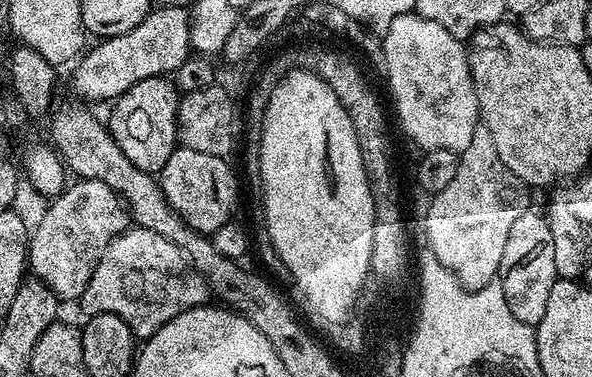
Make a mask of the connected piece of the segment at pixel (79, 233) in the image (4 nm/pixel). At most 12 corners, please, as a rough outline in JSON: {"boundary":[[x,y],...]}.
{"boundary":[[73,181],[30,232],[28,268],[81,301],[128,227],[104,182]]}

